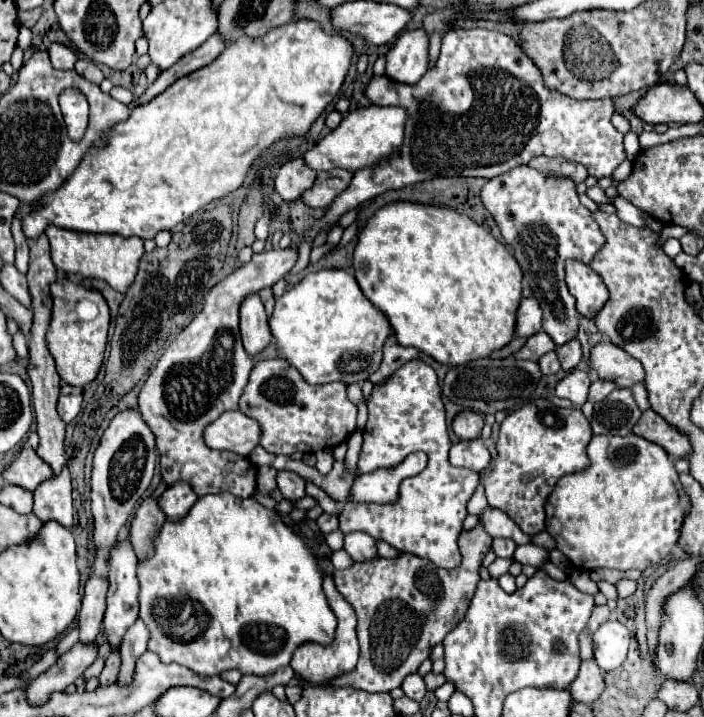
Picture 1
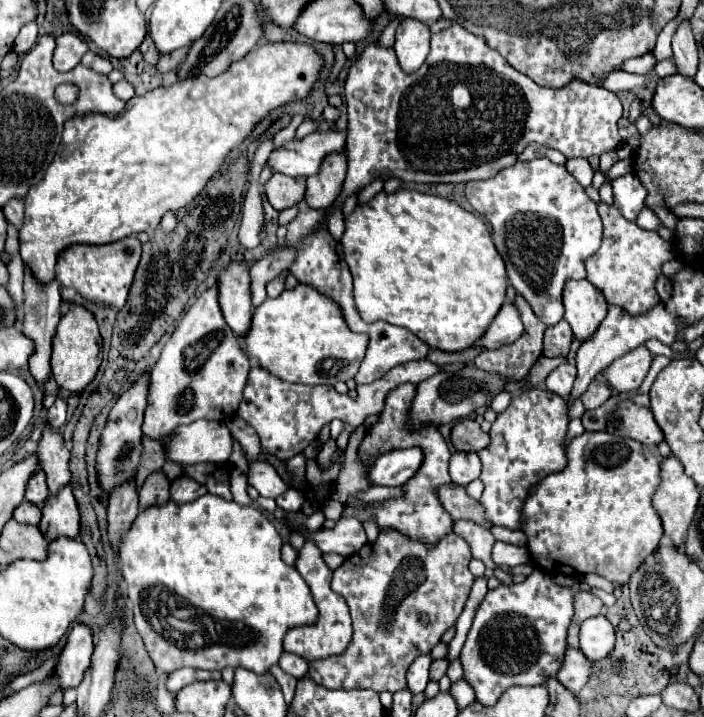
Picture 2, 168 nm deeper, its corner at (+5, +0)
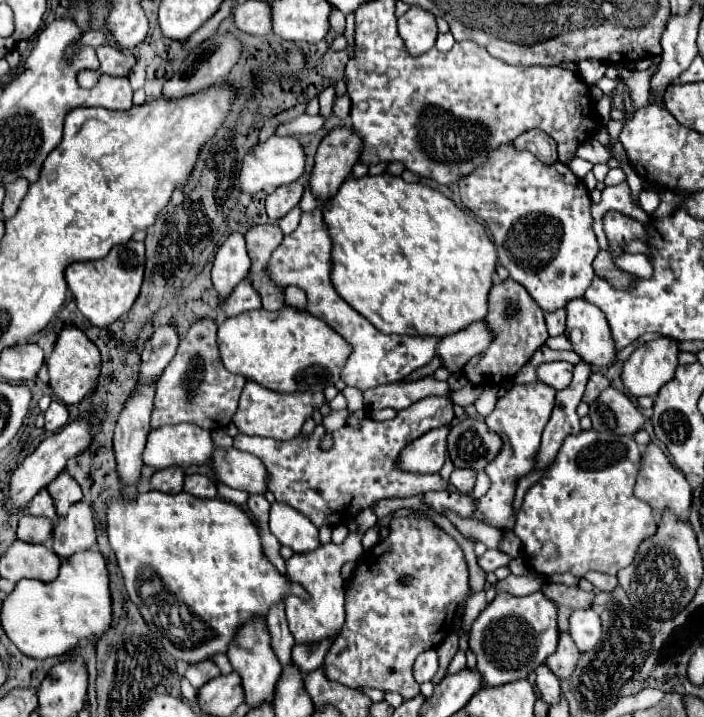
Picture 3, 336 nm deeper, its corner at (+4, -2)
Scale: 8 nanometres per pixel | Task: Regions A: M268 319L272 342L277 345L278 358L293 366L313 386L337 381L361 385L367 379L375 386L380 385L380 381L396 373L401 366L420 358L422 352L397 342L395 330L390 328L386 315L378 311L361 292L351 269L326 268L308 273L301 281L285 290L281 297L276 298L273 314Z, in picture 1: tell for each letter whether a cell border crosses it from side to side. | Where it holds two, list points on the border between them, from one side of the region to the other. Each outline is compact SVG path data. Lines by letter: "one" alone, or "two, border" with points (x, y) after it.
A: two, border (391, 329), (385, 337), (382, 346), (380, 363), (368, 378)

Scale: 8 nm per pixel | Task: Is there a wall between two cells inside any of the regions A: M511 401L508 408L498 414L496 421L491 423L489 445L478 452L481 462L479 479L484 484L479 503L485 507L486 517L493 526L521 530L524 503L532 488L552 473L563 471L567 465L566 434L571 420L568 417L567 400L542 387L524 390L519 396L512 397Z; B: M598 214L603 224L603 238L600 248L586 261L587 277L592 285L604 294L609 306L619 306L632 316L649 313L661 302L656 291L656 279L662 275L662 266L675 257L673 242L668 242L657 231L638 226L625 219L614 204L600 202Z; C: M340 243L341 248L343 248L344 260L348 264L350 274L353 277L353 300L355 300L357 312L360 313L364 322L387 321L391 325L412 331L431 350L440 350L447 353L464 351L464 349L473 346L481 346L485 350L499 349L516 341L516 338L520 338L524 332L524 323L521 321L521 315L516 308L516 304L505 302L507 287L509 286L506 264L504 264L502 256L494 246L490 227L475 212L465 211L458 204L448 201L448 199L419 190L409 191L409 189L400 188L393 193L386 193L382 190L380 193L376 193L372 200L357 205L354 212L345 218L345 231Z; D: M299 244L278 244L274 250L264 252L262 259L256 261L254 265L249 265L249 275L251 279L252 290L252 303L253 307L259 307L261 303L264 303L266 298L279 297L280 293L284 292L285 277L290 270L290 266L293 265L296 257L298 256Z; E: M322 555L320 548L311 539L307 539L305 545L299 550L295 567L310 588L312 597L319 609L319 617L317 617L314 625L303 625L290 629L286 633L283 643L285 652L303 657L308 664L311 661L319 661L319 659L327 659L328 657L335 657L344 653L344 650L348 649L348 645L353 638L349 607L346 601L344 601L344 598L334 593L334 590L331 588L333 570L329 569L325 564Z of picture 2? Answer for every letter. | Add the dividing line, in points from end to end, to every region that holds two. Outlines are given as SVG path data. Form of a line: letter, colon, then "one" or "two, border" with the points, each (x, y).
A: one
B: one
C: two, border (505, 302), (489, 324), (475, 345)
D: two, border (287, 273), (283, 271), (264, 285), (267, 297)
E: one

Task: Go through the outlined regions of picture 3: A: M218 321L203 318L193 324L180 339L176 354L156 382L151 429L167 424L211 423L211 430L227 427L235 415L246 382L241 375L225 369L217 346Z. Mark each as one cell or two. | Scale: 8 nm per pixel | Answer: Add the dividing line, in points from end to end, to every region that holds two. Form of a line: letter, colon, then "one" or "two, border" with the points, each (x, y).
A: one

